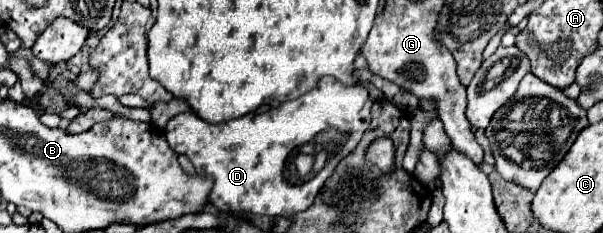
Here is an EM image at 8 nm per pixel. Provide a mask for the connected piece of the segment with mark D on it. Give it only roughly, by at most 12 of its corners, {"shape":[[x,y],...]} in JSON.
{"shape":[[323,78],[265,114],[165,126],[221,212],[307,210],[371,122]]}

